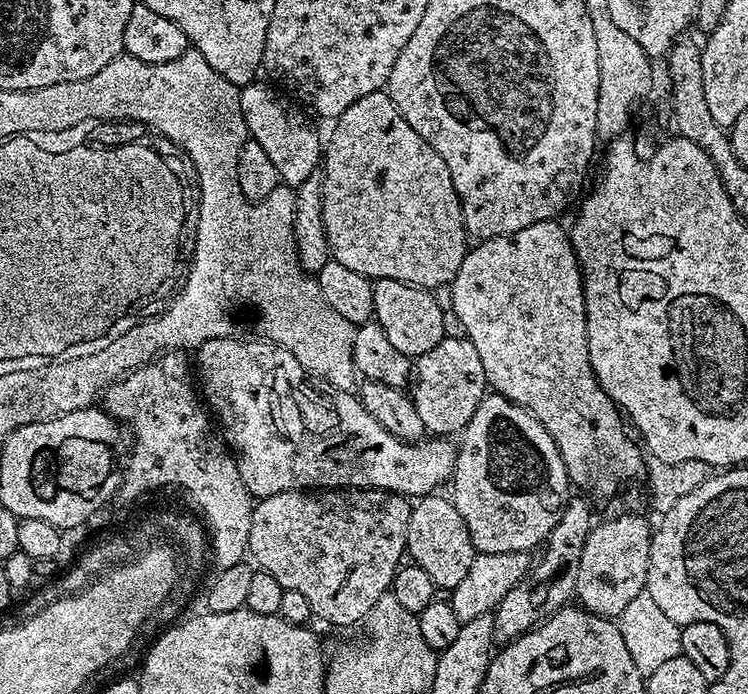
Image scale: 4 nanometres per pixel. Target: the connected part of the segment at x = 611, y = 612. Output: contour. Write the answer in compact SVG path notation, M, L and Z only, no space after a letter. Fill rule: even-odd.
M620 512L609 520L595 525L586 538L586 546L582 546L582 558L578 562L578 582L575 599L579 607L592 612L595 616L619 618L627 604L648 587L648 563L650 562L650 546L652 545L653 525L648 525L644 516L636 512Z

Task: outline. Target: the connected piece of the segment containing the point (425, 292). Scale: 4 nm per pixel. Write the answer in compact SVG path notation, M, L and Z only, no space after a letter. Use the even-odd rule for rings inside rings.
M377 280L372 285L374 290L374 323L382 326L386 338L401 354L415 358L434 350L438 342L446 335L444 320L446 313L440 309L435 295L427 288L413 288L397 280Z

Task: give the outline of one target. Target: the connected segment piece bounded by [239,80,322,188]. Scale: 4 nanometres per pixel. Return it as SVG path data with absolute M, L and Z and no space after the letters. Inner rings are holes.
M255 80L240 90L240 108L245 115L249 135L262 146L270 160L279 170L281 181L291 188L301 185L319 169L322 160L322 136L311 120L289 95L271 83Z

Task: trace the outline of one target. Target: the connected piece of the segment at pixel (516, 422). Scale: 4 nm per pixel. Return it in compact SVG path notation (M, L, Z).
M495 394L484 395L478 410L474 410L474 418L470 418L464 431L459 433L451 488L451 502L458 514L462 514L462 522L466 522L466 530L470 530L477 553L486 554L531 553L532 548L539 549L554 530L570 499L568 471L546 426L542 426L528 409Z

